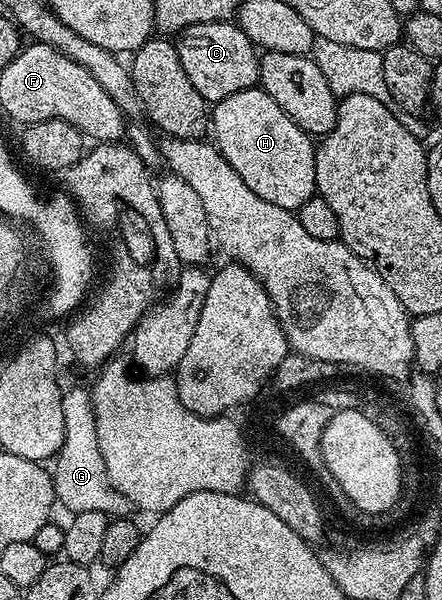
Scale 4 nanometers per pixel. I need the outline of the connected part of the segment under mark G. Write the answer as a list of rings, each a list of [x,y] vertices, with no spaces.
[[[85,385],[62,391],[61,416],[65,416],[65,440],[53,459],[53,481],[58,505],[71,510],[72,515],[96,510],[108,516],[119,516],[128,509],[125,495],[109,480],[105,460],[95,433],[95,405],[90,389]]]

